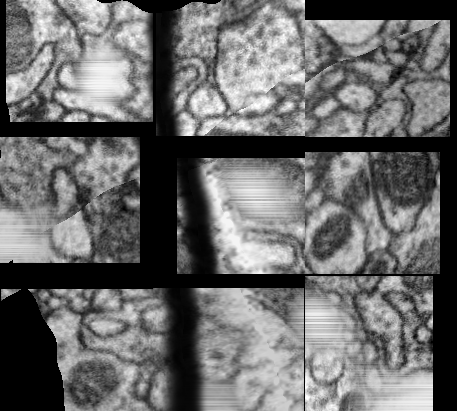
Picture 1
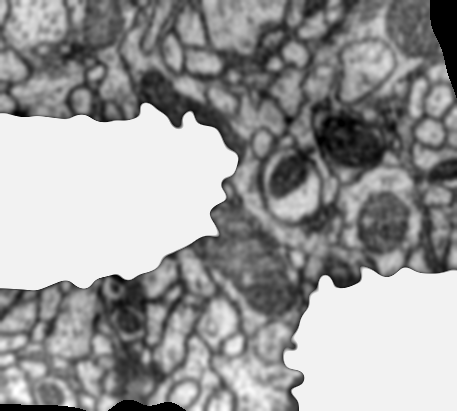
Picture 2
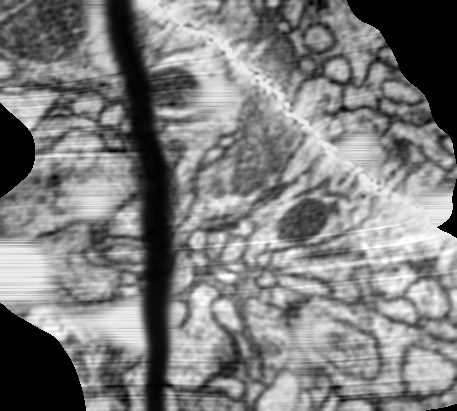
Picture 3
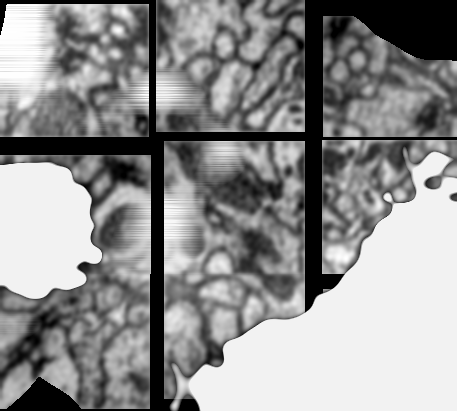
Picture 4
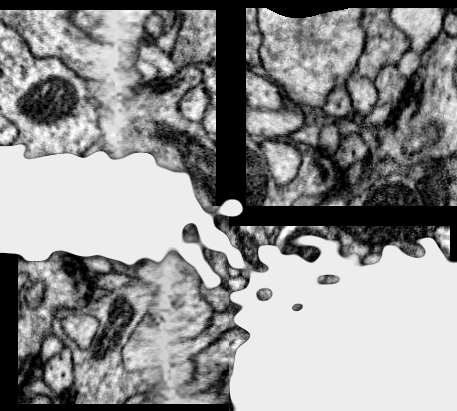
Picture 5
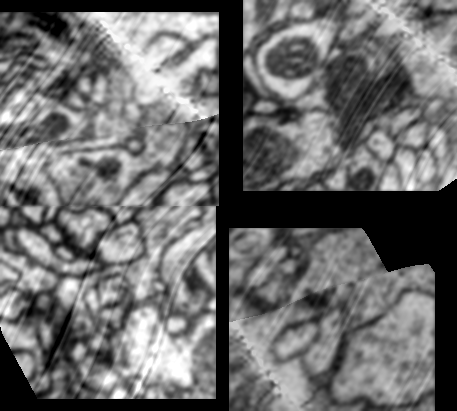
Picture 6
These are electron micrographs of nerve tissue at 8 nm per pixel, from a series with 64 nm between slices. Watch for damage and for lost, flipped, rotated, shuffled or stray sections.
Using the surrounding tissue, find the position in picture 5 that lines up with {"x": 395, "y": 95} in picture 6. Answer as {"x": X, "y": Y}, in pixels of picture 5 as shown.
{"x": 444, "y": 168}

